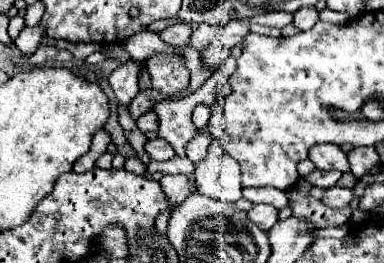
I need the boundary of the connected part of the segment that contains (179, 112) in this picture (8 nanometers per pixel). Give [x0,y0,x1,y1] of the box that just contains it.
[155,77,217,157]

